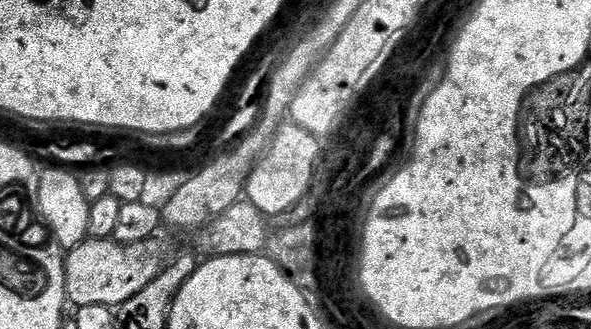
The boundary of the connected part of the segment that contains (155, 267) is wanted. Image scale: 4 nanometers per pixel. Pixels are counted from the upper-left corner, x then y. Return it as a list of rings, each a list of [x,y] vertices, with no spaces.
[[[88,237],[81,245],[66,252],[65,289],[68,304],[76,308],[101,305],[117,309],[129,297],[141,293],[157,273],[161,273],[169,262],[167,247],[162,238],[137,241],[135,245],[121,245],[114,239],[92,239]]]

